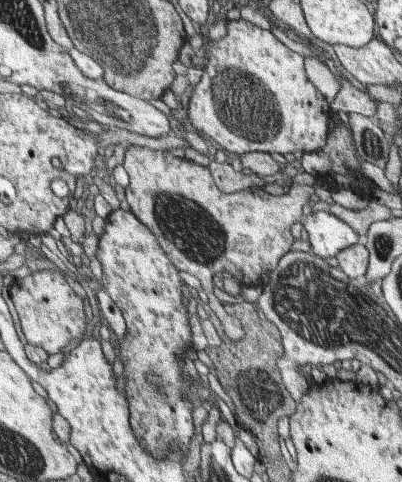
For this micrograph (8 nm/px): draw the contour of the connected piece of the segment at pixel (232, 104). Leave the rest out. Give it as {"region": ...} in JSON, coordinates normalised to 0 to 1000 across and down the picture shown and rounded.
{"region":[[[617,39],[572,41],[567,68],[547,83],[510,79],[505,112],[520,116],[512,158],[483,189],[473,228],[478,257],[527,282],[560,309],[597,324],[627,315],[786,315],[816,301],[826,226],[766,156],[761,118],[701,89],[674,62],[652,60]]]}

